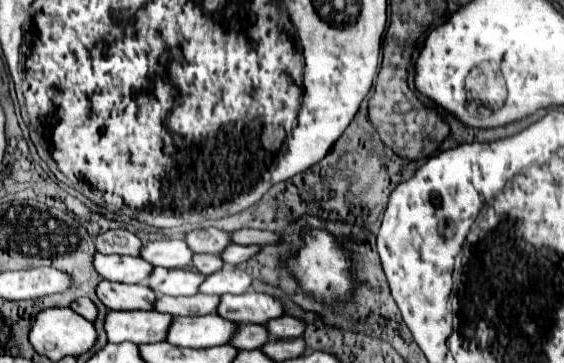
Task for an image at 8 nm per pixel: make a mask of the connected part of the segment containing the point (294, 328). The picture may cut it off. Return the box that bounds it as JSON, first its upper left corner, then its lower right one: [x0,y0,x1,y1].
[265,316,305,338]

